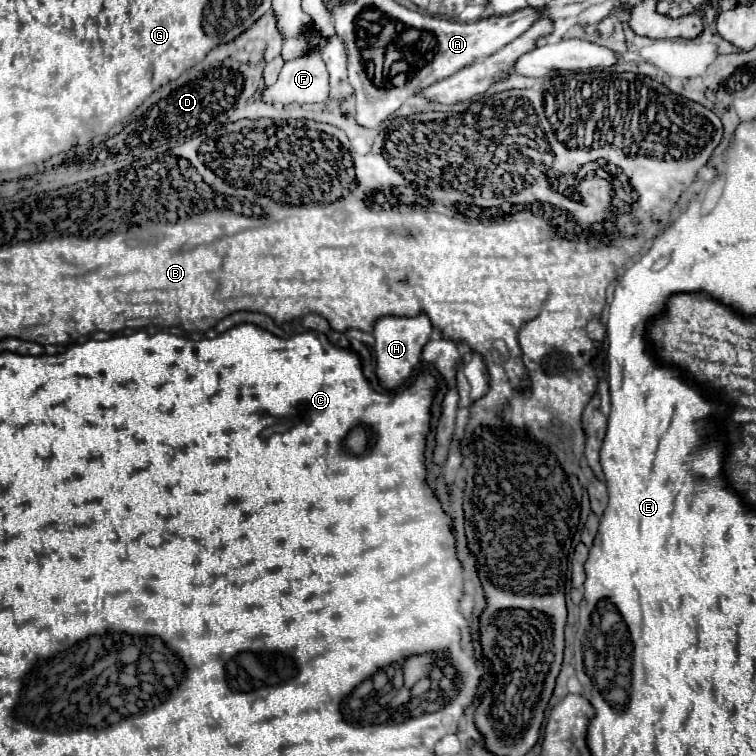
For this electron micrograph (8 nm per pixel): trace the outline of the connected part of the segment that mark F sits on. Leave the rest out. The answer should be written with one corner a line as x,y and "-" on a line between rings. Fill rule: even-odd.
318,49
308,55
286,61
282,75
274,85
264,87
264,103
324,103
328,99
328,71
318,57

